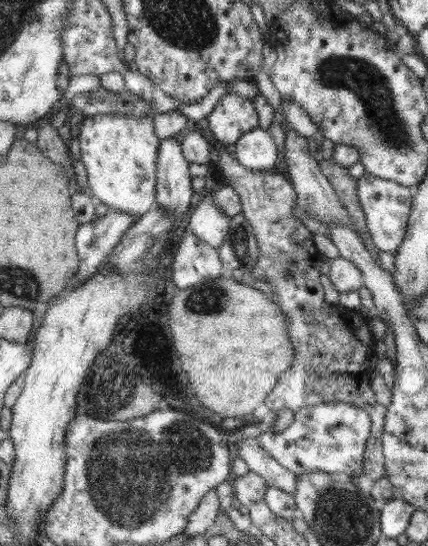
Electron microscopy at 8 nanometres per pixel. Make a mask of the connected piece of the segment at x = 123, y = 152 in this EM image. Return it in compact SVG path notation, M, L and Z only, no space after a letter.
M93 114L84 119L79 135L81 161L88 177L89 189L87 191L97 202L103 202L110 209L117 208L122 212L140 217L156 206L156 161L161 142L154 130L153 116L154 114L143 114L136 118L124 114Z

